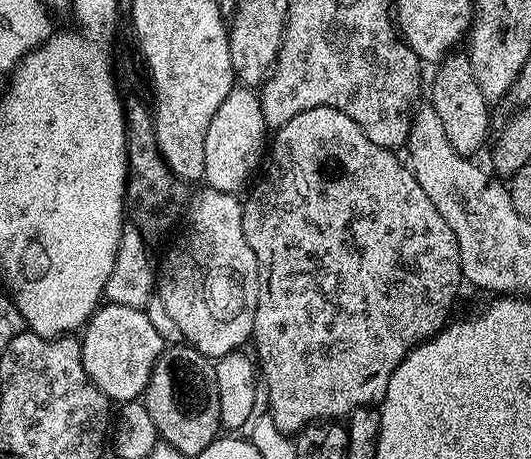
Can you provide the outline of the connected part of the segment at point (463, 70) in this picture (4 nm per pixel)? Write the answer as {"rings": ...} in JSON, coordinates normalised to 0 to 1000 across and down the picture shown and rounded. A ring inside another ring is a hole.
{"rings":[[[851,113],[825,135],[821,150],[827,153],[812,176],[808,224],[815,242],[823,242],[823,259],[831,259],[831,277],[846,312],[872,342],[893,344],[895,331],[917,307],[917,288],[925,281],[925,255],[917,248],[921,224],[913,207],[906,207],[906,190],[898,190],[885,122],[878,113],[864,113]]]}

